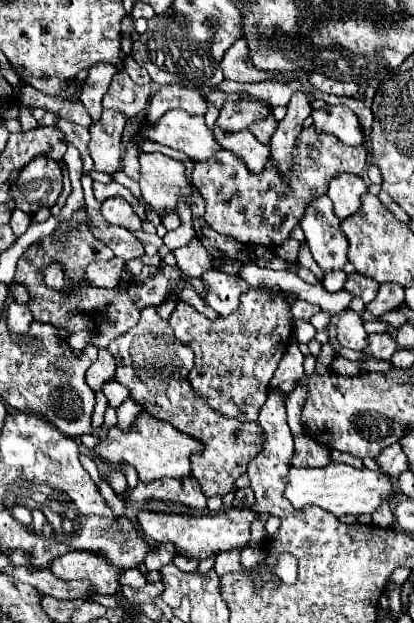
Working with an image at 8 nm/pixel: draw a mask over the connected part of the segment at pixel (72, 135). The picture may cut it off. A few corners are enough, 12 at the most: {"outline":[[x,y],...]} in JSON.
{"outline":[[61,119],[67,141],[79,149],[83,171],[93,171],[87,127]]}

